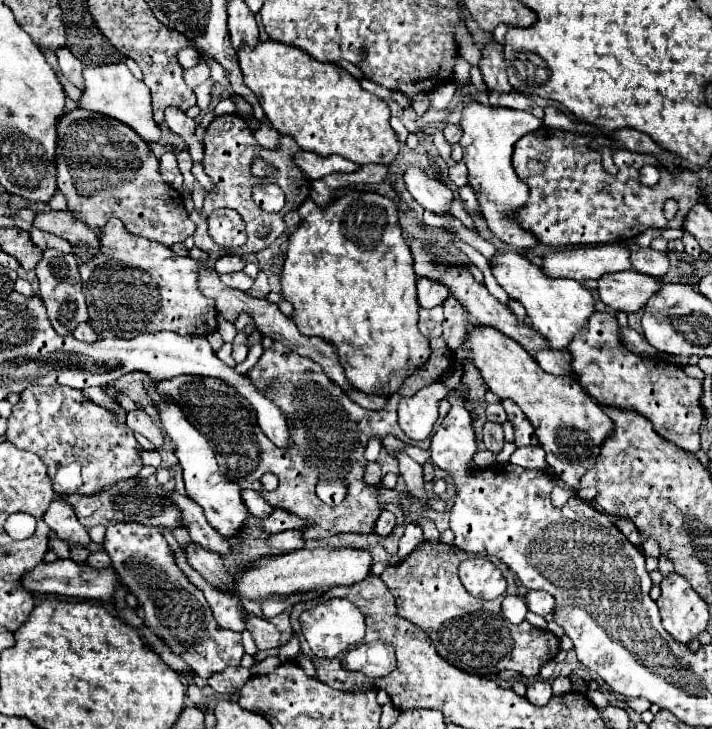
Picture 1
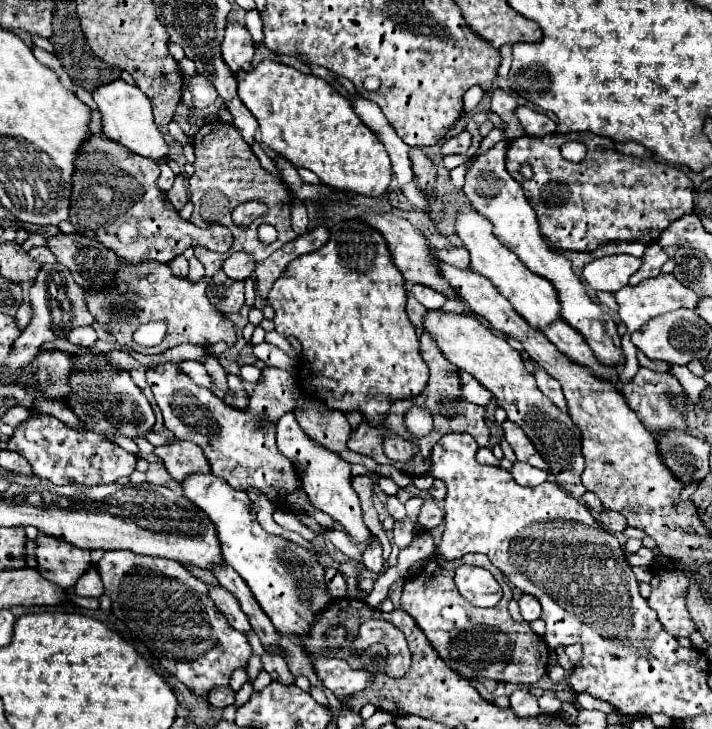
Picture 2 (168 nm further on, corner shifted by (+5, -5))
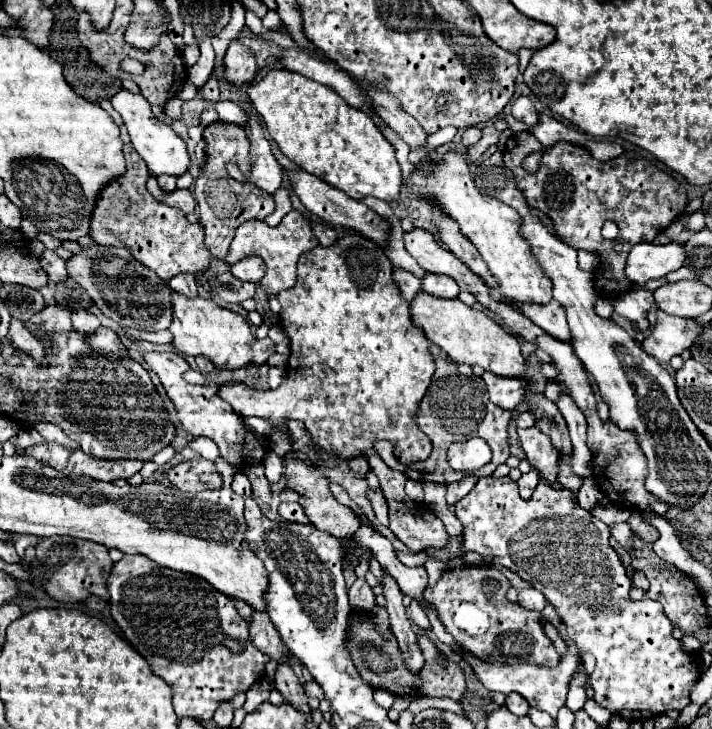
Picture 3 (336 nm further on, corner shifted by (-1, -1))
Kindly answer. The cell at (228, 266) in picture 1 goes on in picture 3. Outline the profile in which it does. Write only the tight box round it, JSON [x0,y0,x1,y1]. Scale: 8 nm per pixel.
[231,256,265,282]

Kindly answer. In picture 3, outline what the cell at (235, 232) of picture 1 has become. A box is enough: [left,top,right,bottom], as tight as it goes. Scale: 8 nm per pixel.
[89,144,211,280]

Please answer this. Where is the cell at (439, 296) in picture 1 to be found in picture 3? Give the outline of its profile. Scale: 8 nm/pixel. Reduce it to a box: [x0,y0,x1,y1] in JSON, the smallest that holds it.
[421,272,459,298]

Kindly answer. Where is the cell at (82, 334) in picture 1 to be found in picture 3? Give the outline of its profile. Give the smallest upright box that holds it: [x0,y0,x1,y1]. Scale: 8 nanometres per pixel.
[73,312,99,334]

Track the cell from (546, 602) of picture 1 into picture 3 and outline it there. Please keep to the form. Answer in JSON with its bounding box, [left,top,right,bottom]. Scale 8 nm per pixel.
[519,588,545,612]

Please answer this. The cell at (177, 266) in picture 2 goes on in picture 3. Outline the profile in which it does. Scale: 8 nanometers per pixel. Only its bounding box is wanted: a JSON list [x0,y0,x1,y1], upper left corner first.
[169,274,197,296]

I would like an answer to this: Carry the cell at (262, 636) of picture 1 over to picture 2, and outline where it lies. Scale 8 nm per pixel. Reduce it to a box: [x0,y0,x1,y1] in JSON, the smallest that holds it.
[261,652,295,686]

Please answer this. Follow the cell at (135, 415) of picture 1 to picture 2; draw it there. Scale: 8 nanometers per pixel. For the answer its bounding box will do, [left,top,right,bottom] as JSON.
[155,440,209,484]

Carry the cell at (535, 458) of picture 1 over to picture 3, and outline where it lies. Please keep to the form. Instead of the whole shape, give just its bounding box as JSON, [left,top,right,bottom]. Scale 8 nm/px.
[519,468,541,498]

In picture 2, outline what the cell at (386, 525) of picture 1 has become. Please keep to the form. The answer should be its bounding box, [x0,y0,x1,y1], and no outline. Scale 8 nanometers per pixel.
[363,540,383,574]

